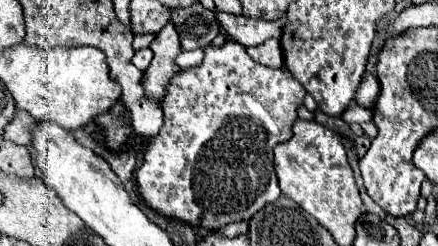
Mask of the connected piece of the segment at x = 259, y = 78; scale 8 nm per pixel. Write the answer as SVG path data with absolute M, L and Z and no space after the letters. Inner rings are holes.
M234 40L226 42L220 48L208 46L208 48L204 48L204 52L206 52L206 56L204 56L202 66L182 70L178 76L174 76L170 80L170 86L166 90L166 98L162 102L164 126L152 138L152 142L148 144L148 148L144 152L142 166L136 168L136 182L138 182L140 196L156 212L160 212L160 214L164 214L168 218L178 218L178 220L182 220L182 222L186 222L190 226L202 226L206 230L218 230L218 228L222 228L226 224L232 224L232 222L238 222L238 220L250 220L262 206L274 202L280 196L278 180L276 180L276 174L274 174L274 168L272 168L272 148L276 144L280 144L280 142L290 140L290 136L292 136L292 124L296 120L296 110L302 104L306 90L304 90L304 86L296 78L288 76L284 70L280 70L280 68L268 68L268 66L262 66L262 64L254 62L246 54L246 48L242 44L238 44L238 42L234 42Z

